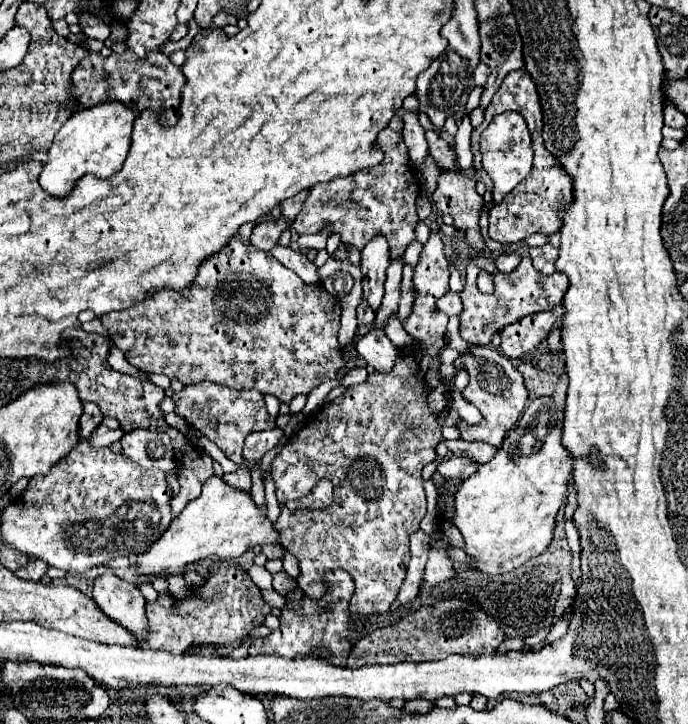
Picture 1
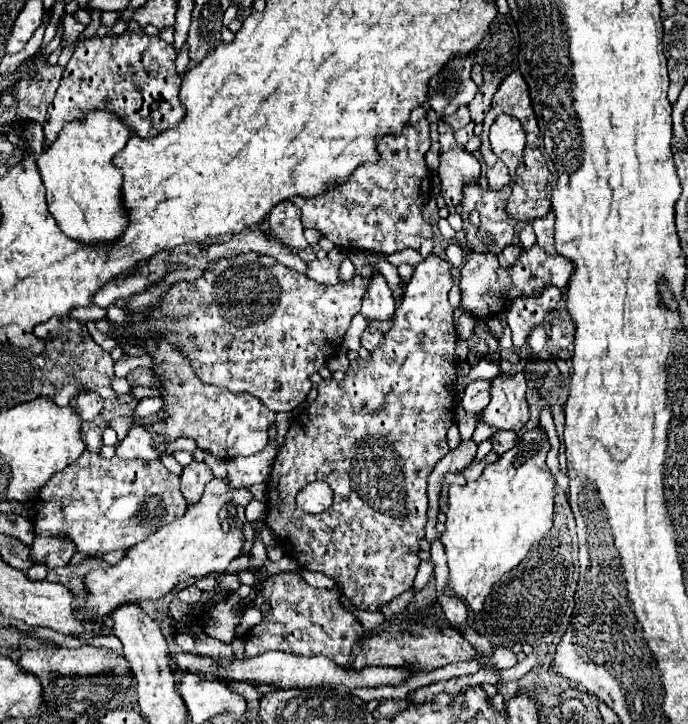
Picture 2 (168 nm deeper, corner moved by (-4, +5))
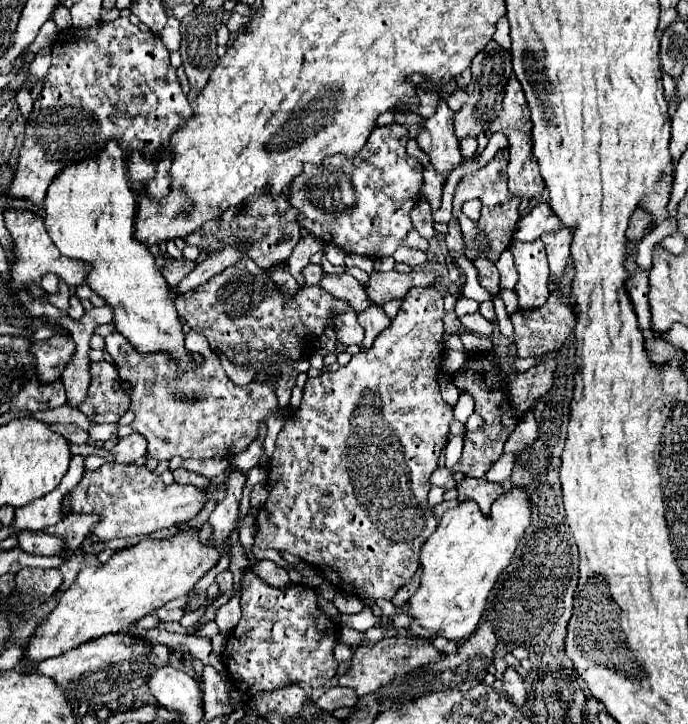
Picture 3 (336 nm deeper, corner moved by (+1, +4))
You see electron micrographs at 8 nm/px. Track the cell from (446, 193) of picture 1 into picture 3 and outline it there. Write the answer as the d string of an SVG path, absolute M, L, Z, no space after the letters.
M439 101L437 113L431 119L425 119L417 143L431 157L431 165L437 173L449 175L463 163L459 141L453 133L453 111L445 101Z

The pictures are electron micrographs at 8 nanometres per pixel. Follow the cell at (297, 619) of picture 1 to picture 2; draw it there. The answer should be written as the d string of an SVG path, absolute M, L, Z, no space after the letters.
M280 572L262 584L264 602L270 606L262 622L246 634L244 658L260 656L268 650L278 650L296 656L326 656L336 666L346 666L354 644L364 636L360 622L340 604L340 588L312 588L300 572Z

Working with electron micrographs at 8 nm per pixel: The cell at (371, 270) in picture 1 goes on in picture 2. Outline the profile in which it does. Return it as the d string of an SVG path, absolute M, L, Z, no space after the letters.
M374 274L370 280L370 286L368 286L368 292L362 300L360 314L366 320L384 322L394 316L394 310L396 310L396 302L392 298L392 290L388 288L382 274Z

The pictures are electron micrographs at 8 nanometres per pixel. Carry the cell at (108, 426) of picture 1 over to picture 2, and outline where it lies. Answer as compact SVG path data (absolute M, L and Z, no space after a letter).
M96 416L94 420L90 422L82 422L80 426L80 434L82 434L82 440L86 444L86 448L90 452L98 452L100 446L102 446L102 432L106 428L106 422L102 416Z

